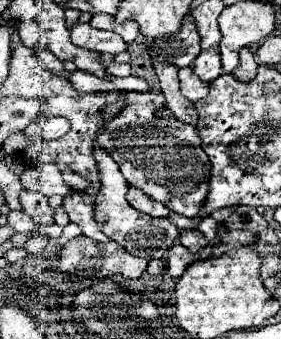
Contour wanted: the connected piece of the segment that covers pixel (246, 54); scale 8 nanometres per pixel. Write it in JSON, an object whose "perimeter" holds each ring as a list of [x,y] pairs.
{"perimeter":[[[243,47],[243,49],[241,49],[241,63],[239,63],[239,67],[233,71],[233,75],[235,75],[239,81],[245,81],[245,83],[247,83],[247,81],[251,81],[251,79],[255,77],[257,67],[259,67],[259,65],[257,65],[251,49]]]}

